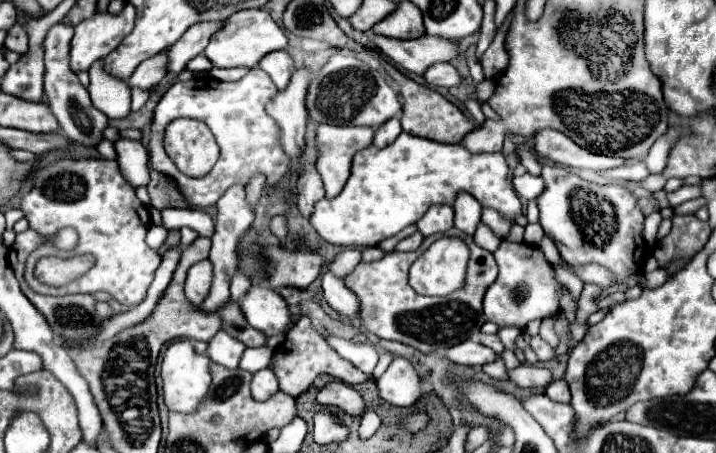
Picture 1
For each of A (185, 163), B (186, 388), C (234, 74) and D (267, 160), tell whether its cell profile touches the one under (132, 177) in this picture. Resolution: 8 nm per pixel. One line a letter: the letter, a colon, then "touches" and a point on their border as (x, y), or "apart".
A: apart
B: apart
C: apart
D: touches (148, 157)

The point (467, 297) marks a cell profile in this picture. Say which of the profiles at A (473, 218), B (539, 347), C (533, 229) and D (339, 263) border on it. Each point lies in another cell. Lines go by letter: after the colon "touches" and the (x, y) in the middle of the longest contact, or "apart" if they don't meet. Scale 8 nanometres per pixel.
A: touches (462, 232)
B: apart
C: apart
D: touches (352, 270)

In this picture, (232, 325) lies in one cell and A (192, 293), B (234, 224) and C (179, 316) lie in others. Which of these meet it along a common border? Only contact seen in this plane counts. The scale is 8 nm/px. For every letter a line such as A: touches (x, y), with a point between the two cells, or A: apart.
A: apart
B: touches (222, 304)
C: touches (218, 320)

